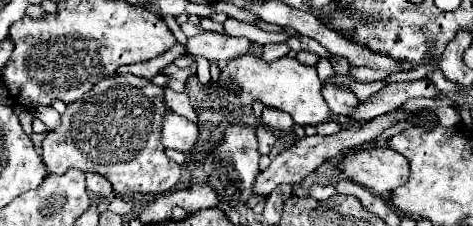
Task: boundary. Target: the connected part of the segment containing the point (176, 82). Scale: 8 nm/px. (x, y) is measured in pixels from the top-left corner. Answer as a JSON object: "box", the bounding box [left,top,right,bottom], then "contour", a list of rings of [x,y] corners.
{"box":[160,63,197,92],"contour":[[[171,63],[162,69],[160,73],[167,75],[169,78],[171,76],[168,87],[176,92],[180,92],[185,87],[186,79],[197,75],[197,64],[194,63],[190,67],[181,69],[176,67],[174,63]]]}

